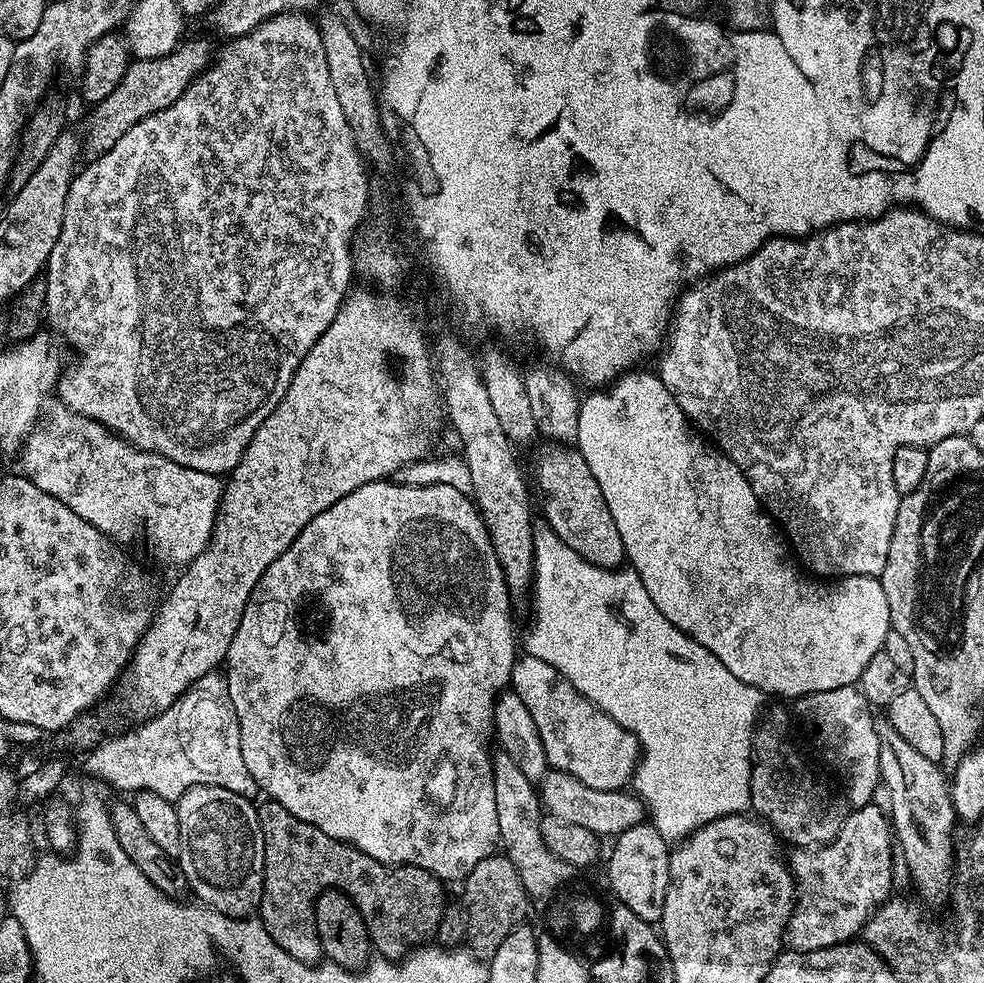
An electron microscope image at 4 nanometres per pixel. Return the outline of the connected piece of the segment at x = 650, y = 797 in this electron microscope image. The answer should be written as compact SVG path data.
M547 526L537 527L534 538L534 570L532 571L532 587L530 589L530 601L532 600L532 625L528 628L528 633L523 633L522 648L525 653L534 658L542 658L549 666L554 666L558 674L562 674L578 690L578 694L585 696L594 706L601 708L614 722L618 722L626 730L630 730L636 736L636 741L640 743L640 762L636 765L636 773L632 775L630 788L635 795L644 802L650 823L662 834L662 838L669 842L679 842L686 836L692 835L697 828L706 826L723 816L738 816L749 811L752 795L750 794L750 782L752 781L752 762L754 753L752 750L752 738L756 730L756 725L761 719L762 711L760 707L766 701L765 693L759 692L754 686L734 678L694 638L690 638L678 626L674 626L664 615L658 606L654 606L654 598L646 594L646 586L642 586L642 578L631 566L621 566L619 568L603 568L594 566L590 562L583 560L578 554L570 550Z

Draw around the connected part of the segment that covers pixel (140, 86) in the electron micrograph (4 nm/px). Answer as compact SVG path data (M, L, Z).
M185 39L176 51L162 58L149 60L133 59L129 63L126 74L118 86L114 86L114 94L110 98L102 98L102 102L91 109L88 116L88 133L82 136L82 152L85 157L101 156L130 126L142 122L142 118L150 118L150 114L158 114L158 110L166 110L166 106L174 106L178 98L192 85L192 81L208 67L214 56L211 48L204 40Z

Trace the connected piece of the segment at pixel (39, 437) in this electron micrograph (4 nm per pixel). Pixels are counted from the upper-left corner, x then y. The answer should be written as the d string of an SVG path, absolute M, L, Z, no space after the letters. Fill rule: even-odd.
M59 406L39 421L23 447L18 452L19 471L27 476L38 490L46 490L58 498L78 518L86 518L99 532L127 546L136 536L139 528L144 528L150 543L156 547L156 556L160 560L169 560L172 564L186 566L198 554L206 550L212 539L212 528L216 524L216 512L220 509L220 496L224 493L224 484L220 476L211 476L202 470L190 470L170 462L170 458L159 456L157 452L144 452L135 448L122 436L103 428L97 420L84 416L67 406Z

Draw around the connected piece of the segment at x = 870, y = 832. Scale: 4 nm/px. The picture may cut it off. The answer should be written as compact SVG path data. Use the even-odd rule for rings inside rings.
M873 802L867 804L864 808L857 808L849 811L846 822L840 828L840 832L837 834L829 844L821 844L818 848L811 850L796 850L793 851L790 867L792 869L792 879L796 882L796 903L792 905L792 916L788 920L788 926L786 929L786 944L789 949L798 952L813 952L814 950L829 948L834 944L846 944L853 938L861 935L864 923L871 918L873 912L889 899L893 895L892 892L892 852L894 856L894 833L889 817L886 815L885 809L879 808L879 803Z

